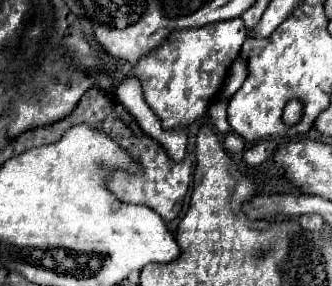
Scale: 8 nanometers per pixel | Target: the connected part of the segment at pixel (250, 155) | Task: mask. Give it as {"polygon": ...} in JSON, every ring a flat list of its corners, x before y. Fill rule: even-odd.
{"polygon":[[260,141,247,149,243,154,243,161,249,166,258,166,272,155,268,155,268,141]]}

